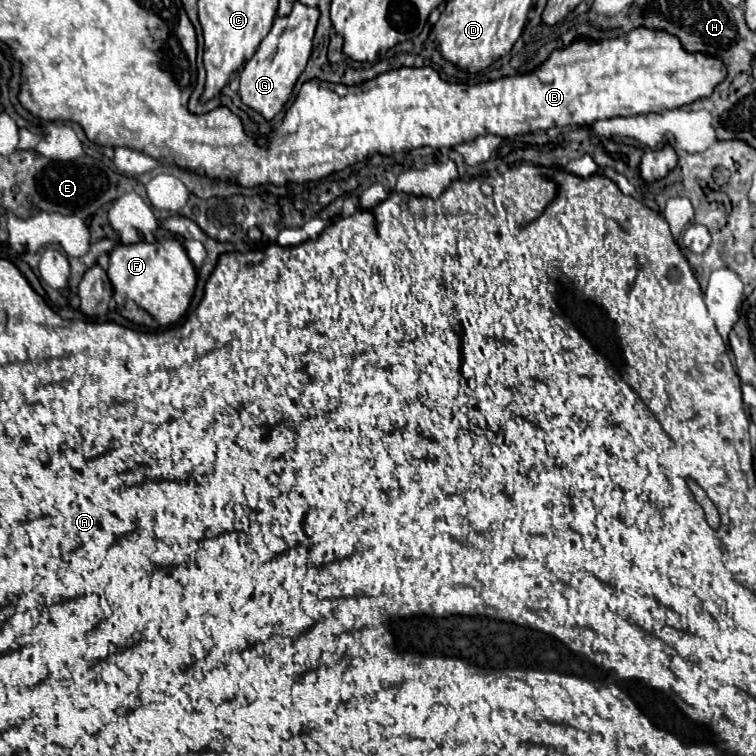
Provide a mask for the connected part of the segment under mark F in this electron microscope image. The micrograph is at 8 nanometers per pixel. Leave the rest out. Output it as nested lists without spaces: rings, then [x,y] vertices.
[[[179,240],[117,244],[109,256],[111,262],[107,276],[113,284],[113,298],[121,316],[131,322],[157,328],[175,324],[187,312],[197,284],[197,270]]]

